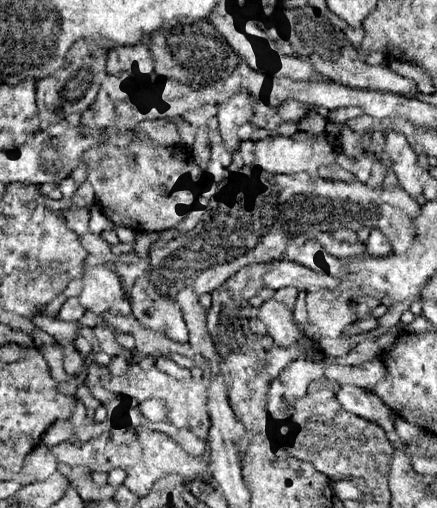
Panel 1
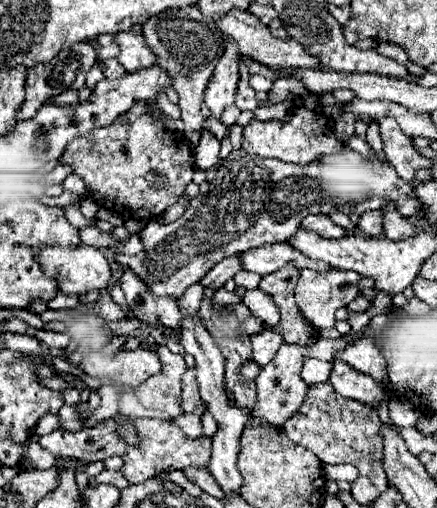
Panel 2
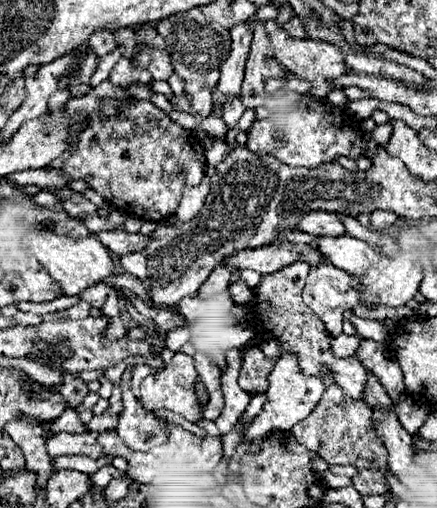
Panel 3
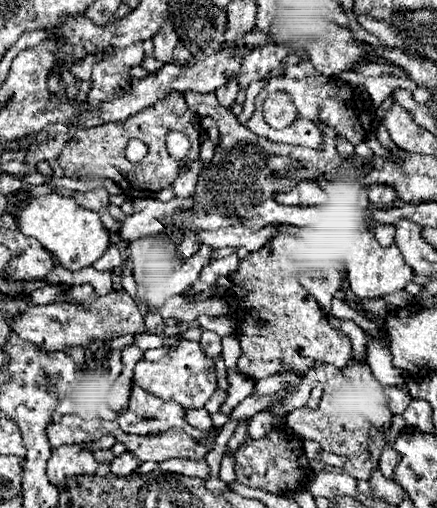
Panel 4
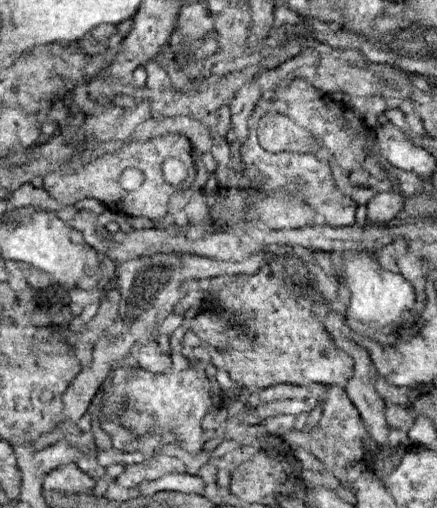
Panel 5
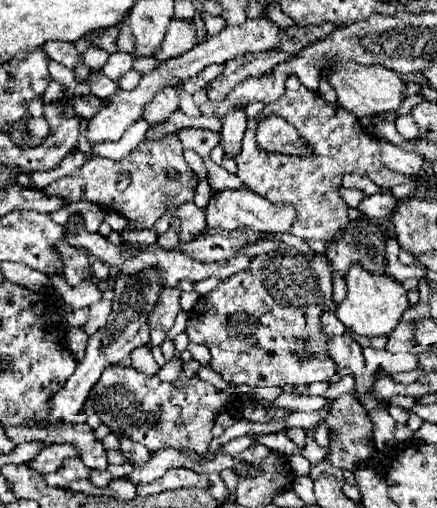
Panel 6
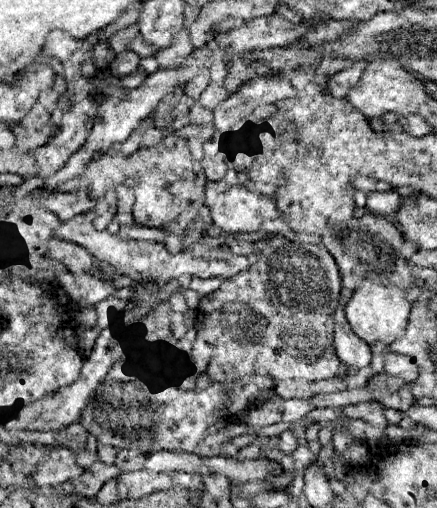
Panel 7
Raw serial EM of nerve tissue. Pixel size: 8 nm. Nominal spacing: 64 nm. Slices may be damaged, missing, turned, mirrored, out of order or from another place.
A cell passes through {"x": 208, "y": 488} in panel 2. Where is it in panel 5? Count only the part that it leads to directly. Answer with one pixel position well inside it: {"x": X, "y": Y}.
{"x": 174, "y": 483}

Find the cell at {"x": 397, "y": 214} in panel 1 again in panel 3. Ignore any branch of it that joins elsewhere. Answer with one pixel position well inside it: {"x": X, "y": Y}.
{"x": 408, "y": 237}

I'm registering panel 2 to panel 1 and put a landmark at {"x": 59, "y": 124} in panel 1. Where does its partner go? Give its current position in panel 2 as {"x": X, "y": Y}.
{"x": 49, "y": 112}

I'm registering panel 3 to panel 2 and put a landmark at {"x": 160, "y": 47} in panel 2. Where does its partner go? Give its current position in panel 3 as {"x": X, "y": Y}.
{"x": 170, "y": 46}

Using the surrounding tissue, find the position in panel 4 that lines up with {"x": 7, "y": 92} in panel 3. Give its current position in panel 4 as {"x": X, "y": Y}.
{"x": 6, "y": 60}

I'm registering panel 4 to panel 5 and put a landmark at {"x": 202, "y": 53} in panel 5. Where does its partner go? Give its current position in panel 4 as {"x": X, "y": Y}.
{"x": 211, "y": 27}

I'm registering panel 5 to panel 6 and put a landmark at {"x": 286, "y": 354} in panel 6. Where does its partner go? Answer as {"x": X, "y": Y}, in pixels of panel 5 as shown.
{"x": 293, "y": 353}

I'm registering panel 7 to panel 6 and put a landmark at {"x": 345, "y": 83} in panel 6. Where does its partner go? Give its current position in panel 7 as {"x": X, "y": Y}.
{"x": 352, "y": 82}

